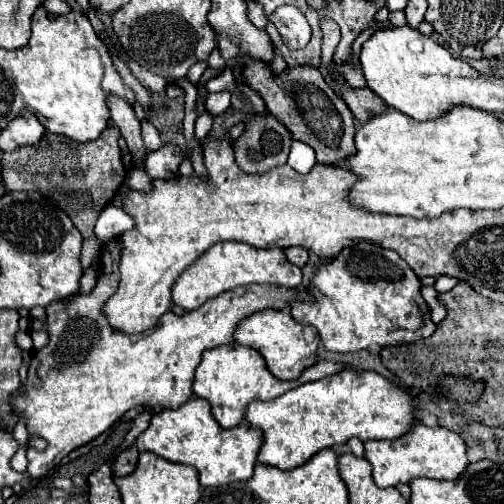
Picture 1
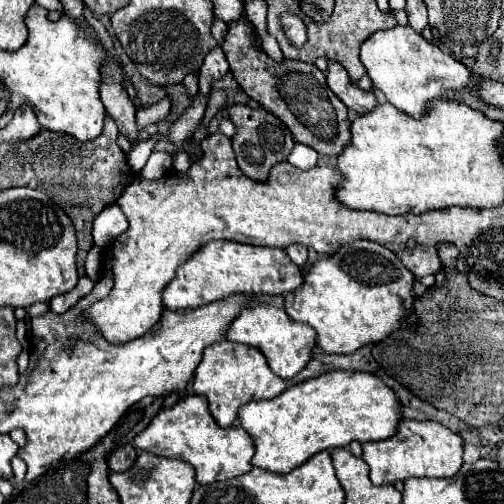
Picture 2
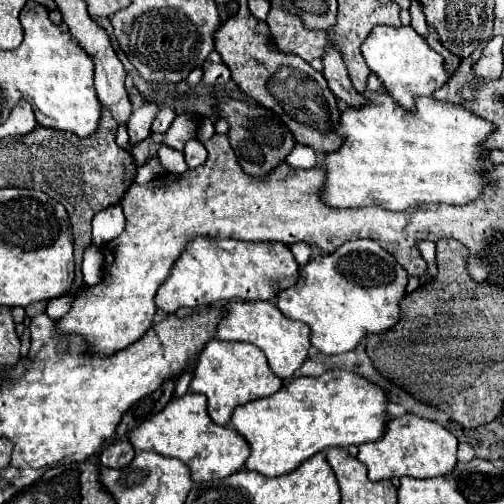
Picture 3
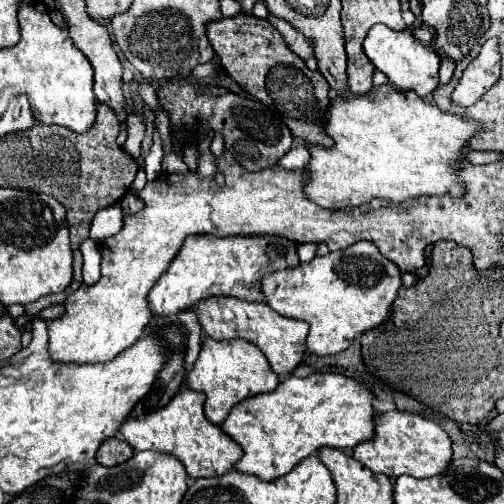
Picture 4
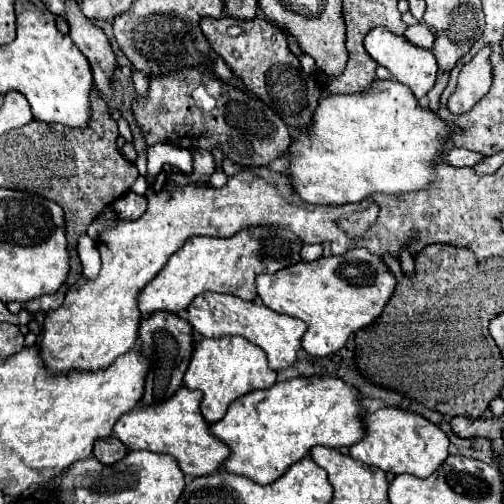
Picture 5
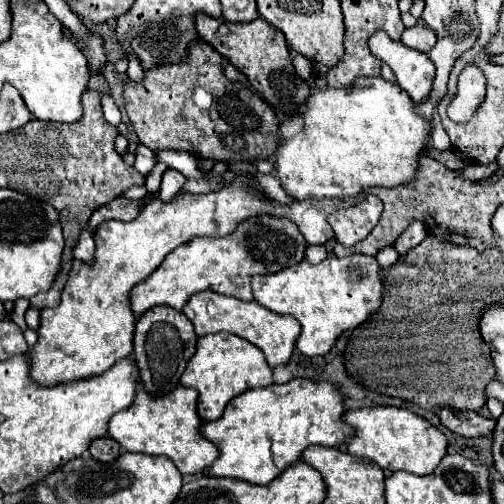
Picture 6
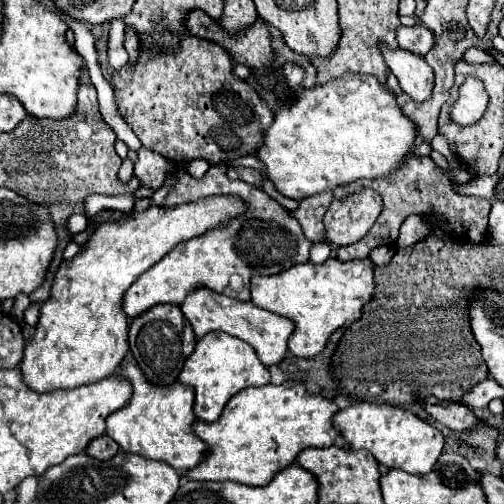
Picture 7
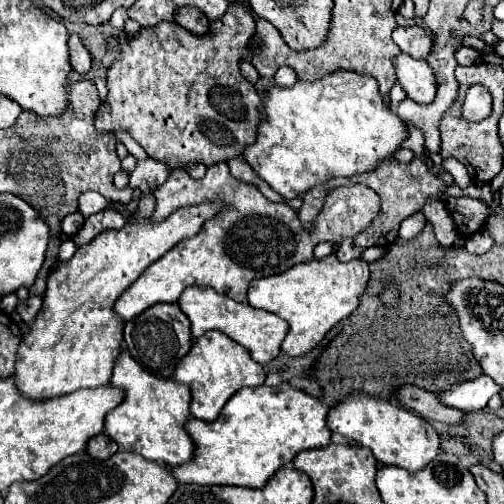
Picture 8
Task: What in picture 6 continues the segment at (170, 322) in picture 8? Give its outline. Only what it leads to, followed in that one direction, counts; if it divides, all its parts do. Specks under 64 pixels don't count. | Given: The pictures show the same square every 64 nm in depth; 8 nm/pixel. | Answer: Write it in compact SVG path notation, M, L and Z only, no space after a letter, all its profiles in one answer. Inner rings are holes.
M158 306L138 316L134 330L134 360L140 370L140 380L152 396L162 396L178 386L178 380L196 348L192 322L176 308Z

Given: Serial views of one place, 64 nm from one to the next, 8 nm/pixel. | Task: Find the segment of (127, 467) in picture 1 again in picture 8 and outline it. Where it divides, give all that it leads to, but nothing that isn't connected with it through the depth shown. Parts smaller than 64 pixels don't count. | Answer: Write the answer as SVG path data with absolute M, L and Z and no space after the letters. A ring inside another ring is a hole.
M98 434L98 436L94 436L92 440L88 440L86 450L88 450L90 456L100 458L100 460L106 460L106 458L110 458L110 456L118 450L118 444L116 444L110 436Z

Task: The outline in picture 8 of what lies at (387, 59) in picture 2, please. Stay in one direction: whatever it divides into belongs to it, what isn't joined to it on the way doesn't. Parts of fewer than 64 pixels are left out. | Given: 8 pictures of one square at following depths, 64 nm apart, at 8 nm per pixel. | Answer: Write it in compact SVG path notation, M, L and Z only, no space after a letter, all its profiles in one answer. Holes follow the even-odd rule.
M400 54L396 60L398 84L404 88L408 98L418 104L432 104L436 98L436 78L426 60L416 60L408 54Z

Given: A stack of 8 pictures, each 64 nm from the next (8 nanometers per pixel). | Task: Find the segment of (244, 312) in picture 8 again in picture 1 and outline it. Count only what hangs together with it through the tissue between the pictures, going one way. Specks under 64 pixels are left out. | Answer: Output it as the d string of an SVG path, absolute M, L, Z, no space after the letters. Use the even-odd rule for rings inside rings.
M266 308L254 312L252 316L238 322L234 330L234 340L258 350L264 356L268 370L280 380L296 380L308 366L312 366L318 360L316 348L320 344L320 338L316 328L296 322L288 310Z

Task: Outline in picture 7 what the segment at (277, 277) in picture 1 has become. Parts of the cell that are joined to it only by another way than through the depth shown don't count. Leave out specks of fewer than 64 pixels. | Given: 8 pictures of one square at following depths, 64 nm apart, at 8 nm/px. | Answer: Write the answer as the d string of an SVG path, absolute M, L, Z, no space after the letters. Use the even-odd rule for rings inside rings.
M216 164L204 174L204 178L196 180L184 170L176 170L174 182L162 208L178 206L184 202L194 202L208 196L228 196L234 194L242 198L246 204L246 212L224 222L218 228L204 232L198 238L180 242L172 248L160 262L156 262L150 270L146 270L124 294L122 310L128 318L134 318L156 304L176 304L180 306L188 292L196 288L210 288L218 294L248 302L250 300L250 278L252 276L270 276L280 274L300 262L310 260L310 248L314 246L302 232L298 220L286 212L274 198L270 198L264 190L258 190L252 184L242 180L228 178L228 166Z

